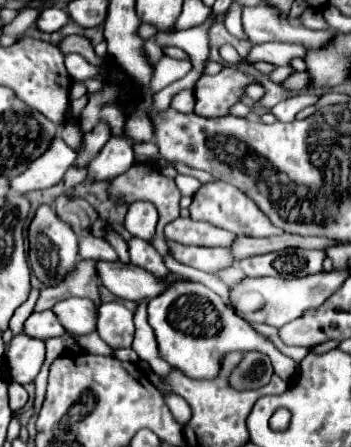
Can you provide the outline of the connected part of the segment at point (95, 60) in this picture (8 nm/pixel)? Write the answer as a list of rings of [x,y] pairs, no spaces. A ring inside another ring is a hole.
[[[68,36],[68,38],[64,38],[64,42],[60,44],[60,50],[62,50],[64,54],[78,52],[78,54],[82,54],[88,62],[92,62],[92,64],[96,64],[96,66],[102,66],[102,64],[104,64],[104,60],[94,54],[94,46],[90,44],[90,40],[88,40],[88,38],[82,38],[82,36]]]

